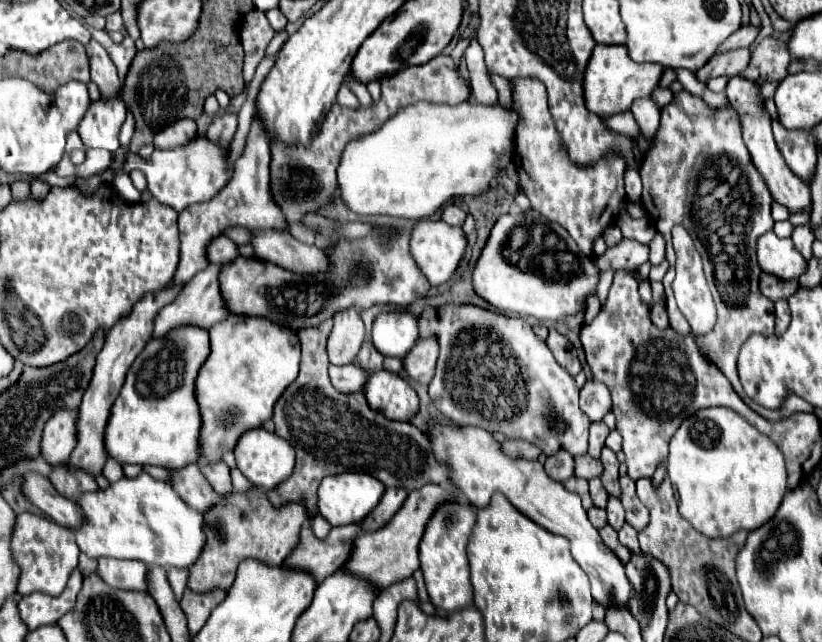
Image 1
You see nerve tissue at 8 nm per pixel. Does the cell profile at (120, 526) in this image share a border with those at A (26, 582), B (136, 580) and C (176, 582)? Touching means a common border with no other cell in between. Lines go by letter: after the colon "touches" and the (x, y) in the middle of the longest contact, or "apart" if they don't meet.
A: touches (74, 539)
B: touches (125, 559)
C: touches (177, 568)

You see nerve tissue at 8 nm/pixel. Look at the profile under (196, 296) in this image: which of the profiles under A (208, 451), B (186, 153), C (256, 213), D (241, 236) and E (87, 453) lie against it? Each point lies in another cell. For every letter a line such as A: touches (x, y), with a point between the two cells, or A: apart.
A: touches (218, 322)
B: apart
C: touches (197, 273)
D: apart
E: touches (163, 307)

